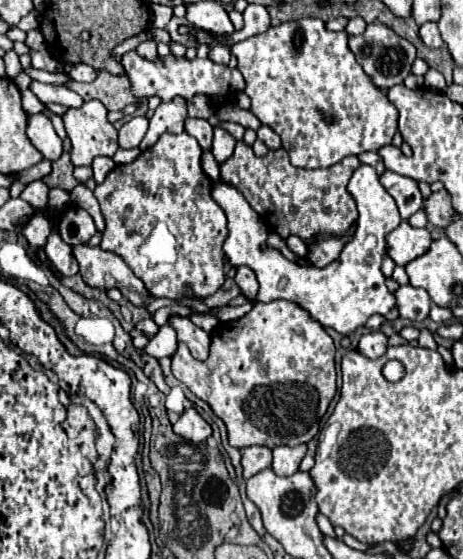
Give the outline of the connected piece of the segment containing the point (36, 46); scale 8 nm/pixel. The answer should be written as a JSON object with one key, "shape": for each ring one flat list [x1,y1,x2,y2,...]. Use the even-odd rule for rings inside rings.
{"shape":[[29,31,27,33,27,39,25,39,25,45,31,49,31,51,39,51,42,48,42,44,45,45,45,40,42,37,40,31]]}

